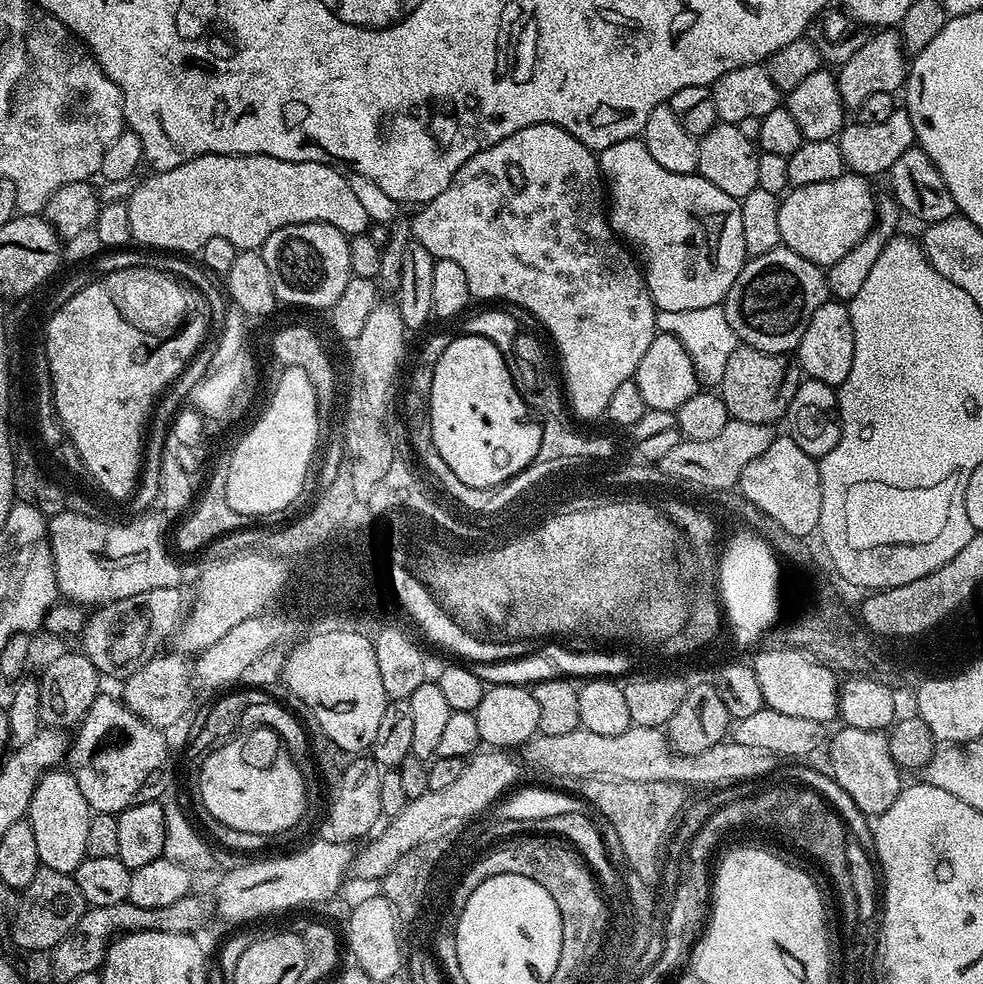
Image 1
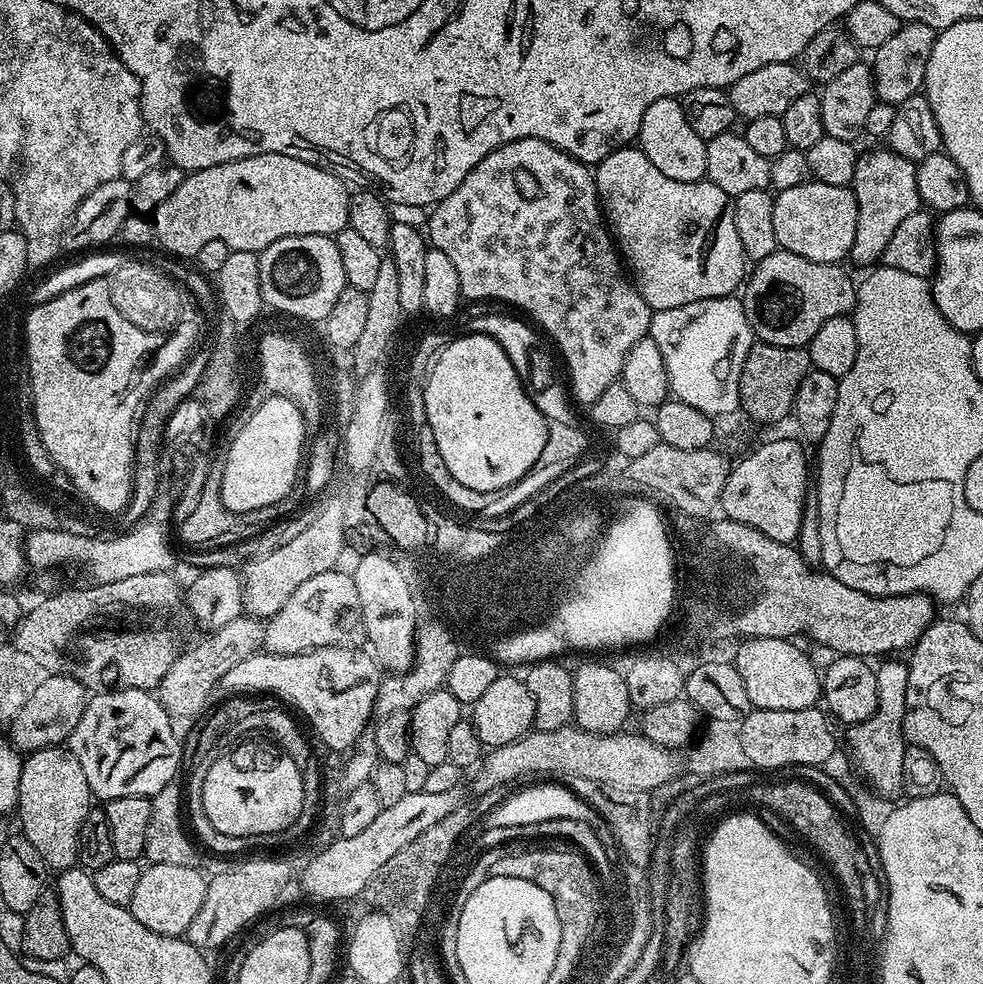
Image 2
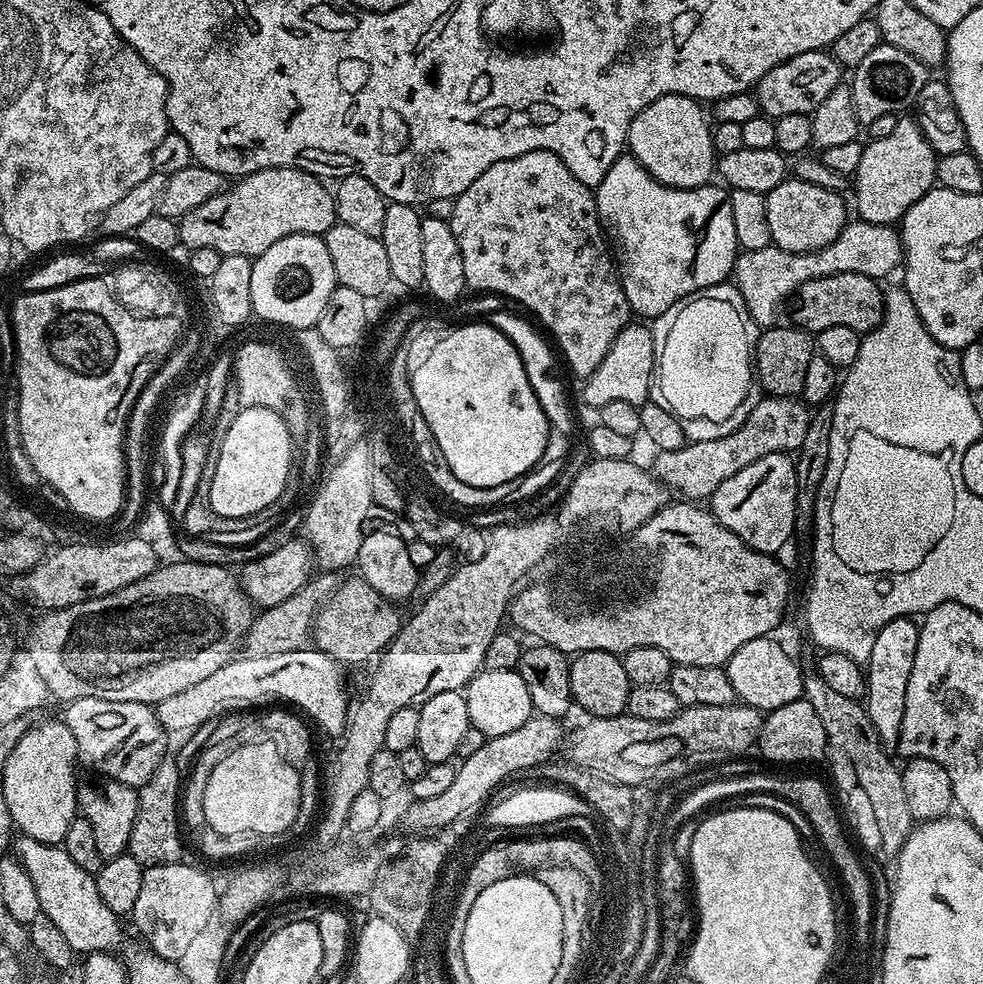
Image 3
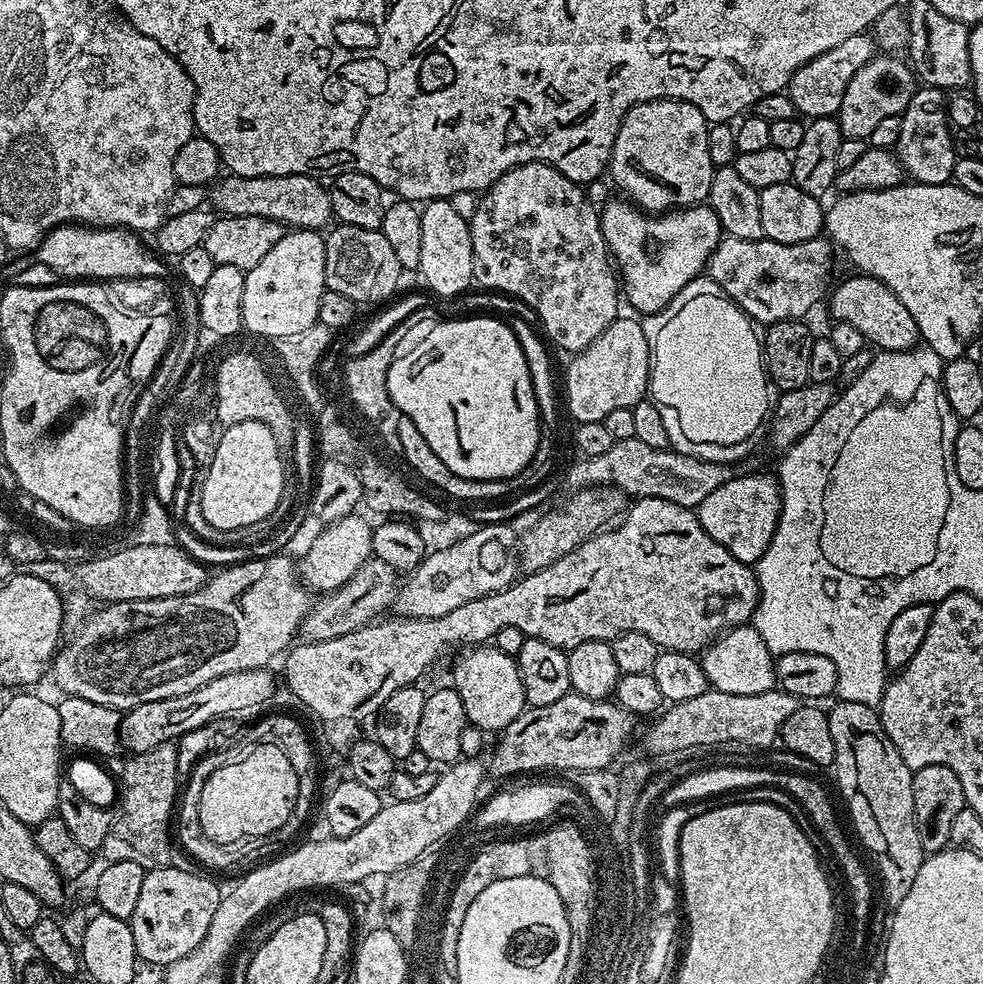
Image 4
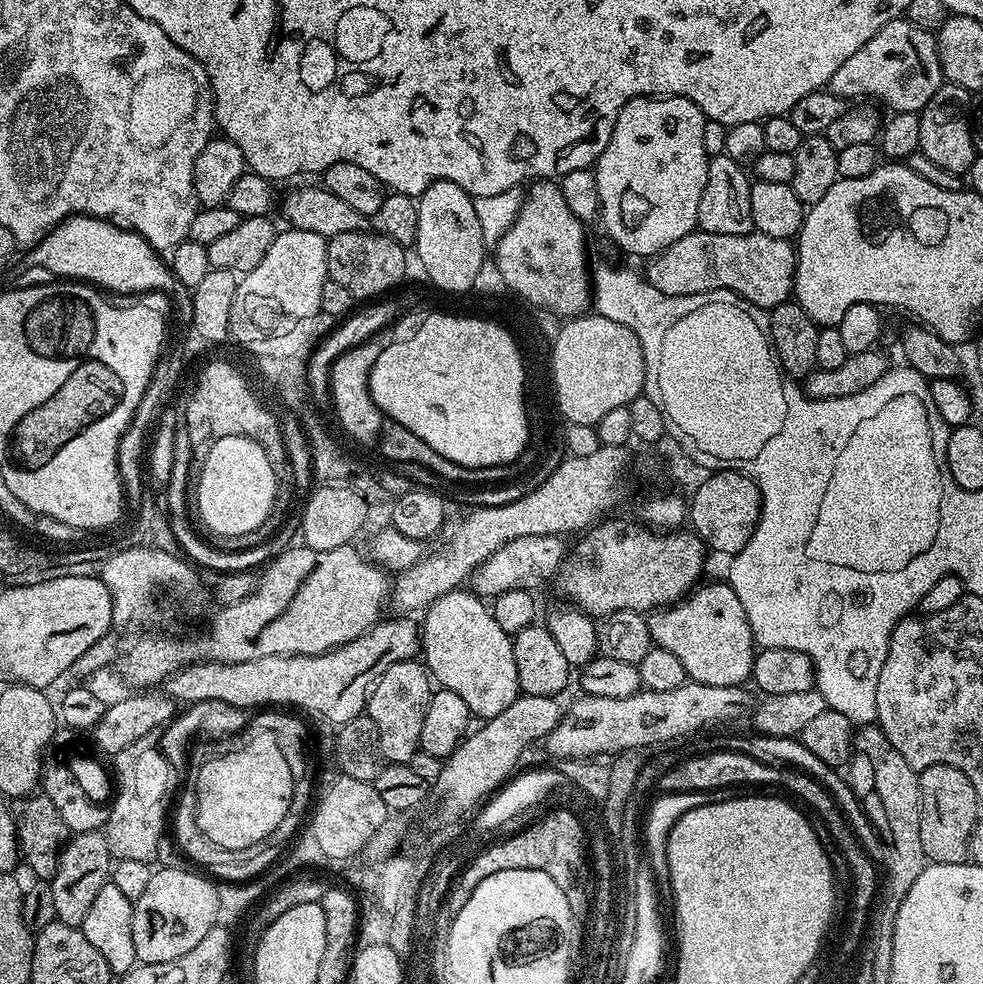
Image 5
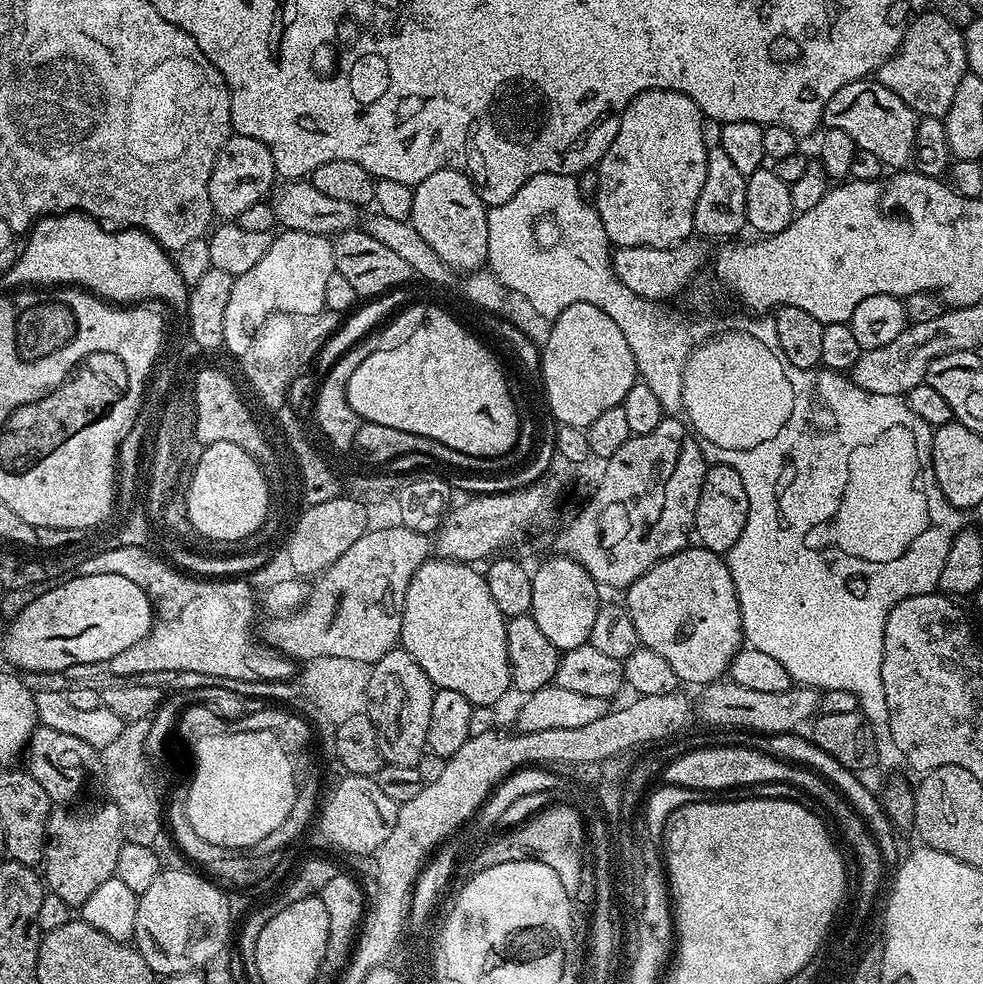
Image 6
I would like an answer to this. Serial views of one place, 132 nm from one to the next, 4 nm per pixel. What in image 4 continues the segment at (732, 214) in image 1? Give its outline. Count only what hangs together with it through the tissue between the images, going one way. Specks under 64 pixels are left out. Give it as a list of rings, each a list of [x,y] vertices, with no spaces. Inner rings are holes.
[[[619,198],[612,200],[605,208],[599,209],[600,225],[604,240],[622,285],[622,296],[636,314],[660,312],[692,280],[697,279],[707,269],[708,260],[714,254],[722,239],[718,214],[707,203],[693,204],[691,208],[677,208],[663,214],[649,214],[636,207],[631,200]]]

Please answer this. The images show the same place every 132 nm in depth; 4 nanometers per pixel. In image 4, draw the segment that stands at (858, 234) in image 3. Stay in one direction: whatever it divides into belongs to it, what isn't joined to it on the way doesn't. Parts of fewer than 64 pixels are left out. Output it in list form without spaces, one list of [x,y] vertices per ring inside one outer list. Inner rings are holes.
[[[724,236],[708,260],[706,276],[718,282],[724,295],[731,298],[757,325],[804,320],[807,312],[820,299],[821,303],[829,291],[832,252],[833,245],[824,238],[783,244],[767,238],[743,240]]]

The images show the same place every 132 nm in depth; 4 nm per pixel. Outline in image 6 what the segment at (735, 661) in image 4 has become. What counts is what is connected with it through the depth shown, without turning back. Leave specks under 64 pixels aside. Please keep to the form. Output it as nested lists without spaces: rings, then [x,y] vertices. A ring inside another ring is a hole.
[[[689,546],[683,548],[678,554],[674,554],[670,558],[666,558],[662,562],[658,562],[650,570],[646,570],[646,574],[642,574],[642,578],[638,578],[634,583],[626,589],[626,607],[630,618],[634,622],[634,630],[638,630],[638,638],[643,647],[654,650],[654,654],[658,654],[662,658],[666,658],[666,662],[670,662],[670,670],[674,670],[674,674],[680,679],[681,685],[700,684],[699,686],[707,686],[717,683],[727,673],[729,665],[736,653],[740,651],[745,643],[744,627],[742,626],[742,610],[738,602],[738,594],[734,586],[734,578],[728,569],[727,559],[719,552],[712,552],[708,548],[699,546]]]

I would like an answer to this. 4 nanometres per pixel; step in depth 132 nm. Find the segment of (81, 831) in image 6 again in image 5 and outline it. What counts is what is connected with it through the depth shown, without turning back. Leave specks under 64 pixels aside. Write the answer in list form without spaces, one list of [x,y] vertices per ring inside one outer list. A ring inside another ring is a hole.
[[[103,831],[78,832],[65,843],[58,862],[58,870],[50,881],[54,894],[56,919],[66,926],[79,928],[94,903],[98,890],[109,883],[114,861],[108,849],[108,837]]]

